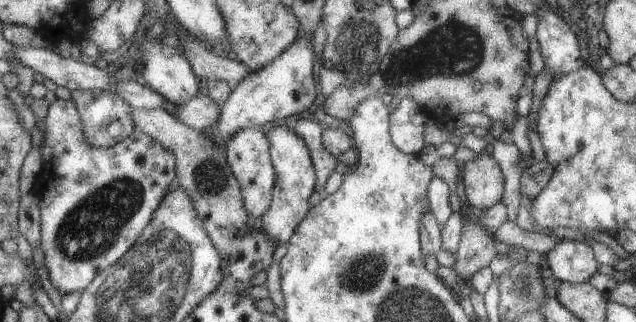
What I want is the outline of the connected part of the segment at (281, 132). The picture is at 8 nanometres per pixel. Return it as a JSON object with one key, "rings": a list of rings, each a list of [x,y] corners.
{"rings":[[[277,126],[265,133],[269,140],[270,156],[275,168],[276,180],[273,186],[273,197],[269,211],[265,212],[261,220],[261,231],[267,234],[269,242],[279,246],[296,234],[296,230],[303,223],[305,216],[311,210],[311,197],[316,191],[316,166],[312,162],[311,150],[303,137],[297,136],[292,129]]]}

